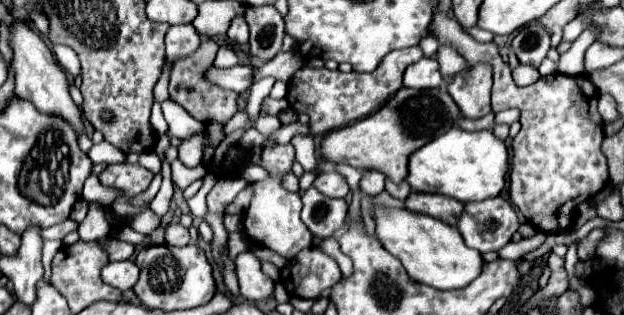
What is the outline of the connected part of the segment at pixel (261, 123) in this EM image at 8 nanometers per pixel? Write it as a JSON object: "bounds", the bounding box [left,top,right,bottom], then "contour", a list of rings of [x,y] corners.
{"bounds":[251,114,281,134],"contour":[[[261,114],[251,126],[253,126],[255,130],[259,130],[261,134],[271,134],[271,132],[277,130],[281,124],[279,124],[279,120],[277,120],[275,116],[265,116],[265,114]]]}

